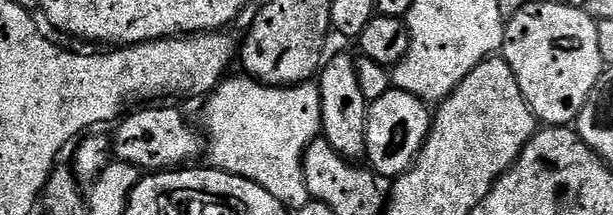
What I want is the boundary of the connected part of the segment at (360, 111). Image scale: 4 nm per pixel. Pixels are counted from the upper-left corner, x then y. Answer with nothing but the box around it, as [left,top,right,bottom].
[316,54,368,160]

